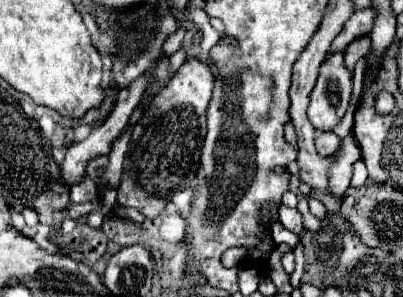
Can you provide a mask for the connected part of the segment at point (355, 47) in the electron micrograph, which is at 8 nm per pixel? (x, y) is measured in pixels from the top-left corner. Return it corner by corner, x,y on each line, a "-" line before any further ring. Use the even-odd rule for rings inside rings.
362,37
350,43
350,47
344,51
346,67
350,69
350,73
354,73
354,65
358,63
358,59
362,59
368,53
368,49
370,49
370,37

